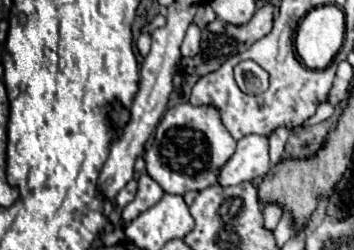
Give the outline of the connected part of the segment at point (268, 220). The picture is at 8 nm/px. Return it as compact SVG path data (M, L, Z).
M266 204L262 210L264 210L264 228L274 232L280 218L282 218L282 208L276 206L276 204Z

